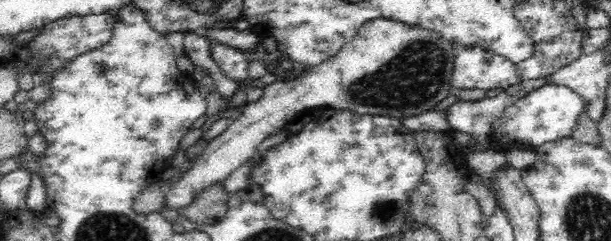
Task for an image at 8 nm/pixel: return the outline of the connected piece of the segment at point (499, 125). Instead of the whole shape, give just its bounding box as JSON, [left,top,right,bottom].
[489,84,587,153]

